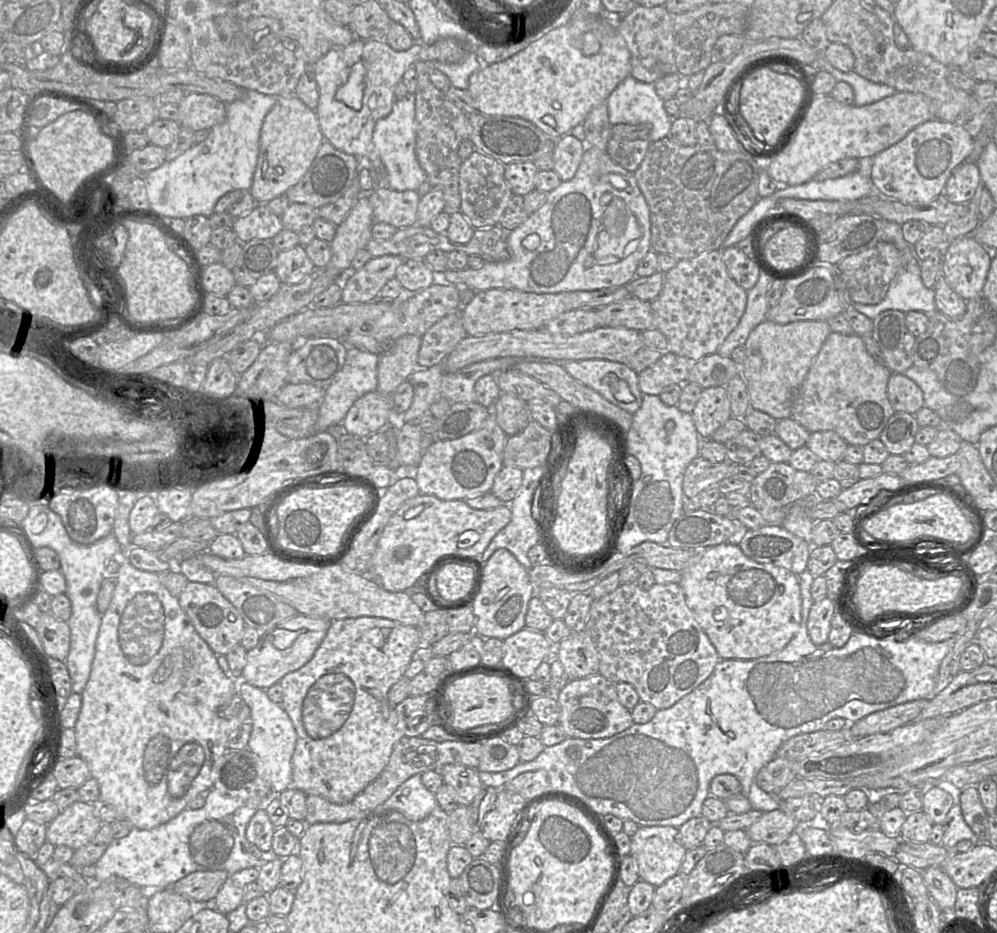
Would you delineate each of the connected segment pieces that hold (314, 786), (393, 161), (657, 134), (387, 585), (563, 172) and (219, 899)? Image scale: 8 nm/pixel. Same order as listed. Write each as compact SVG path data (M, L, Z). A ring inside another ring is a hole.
M358 617L338 619L331 622L325 638L311 660L300 669L286 674L279 682L283 690L281 706L289 715L297 735L296 746L292 756L291 786L302 790L307 795L321 796L335 804L347 804L380 775L390 759L395 744L404 736L396 718L395 705L390 702L388 692L395 683L405 676L405 671L415 651L421 645L422 639L418 628L403 625L386 618Z
M415 93L394 102L391 113L379 119L373 131L373 143L386 168L389 187L396 191L414 190L427 181L427 175L416 156Z
M629 75L608 96L606 104L611 126L621 123L629 125L650 123L651 128L648 136L650 143L670 137L674 117L666 112L664 100L656 93L654 83L645 83Z
M419 494L405 501L391 516L385 526L371 558L369 577L383 589L390 592L403 592L414 585L417 579L428 572L432 564L445 553L458 553L480 557L490 544L493 537L511 520L509 504L488 509L477 510L467 505L465 500L441 500L433 495ZM398 548L409 548L406 559L397 559Z
M570 133L556 140L556 145L552 152L553 170L562 181L568 181L574 177L586 146L585 141L580 141Z
M252 867L229 875L213 900L213 907L227 915L243 903L245 887L257 880L259 868Z

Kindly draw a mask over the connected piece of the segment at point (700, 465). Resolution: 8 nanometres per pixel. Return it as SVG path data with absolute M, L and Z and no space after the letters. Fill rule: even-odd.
M699 455L685 470L682 485L684 496L689 499L695 498L708 487L717 486L720 481L731 476L733 465L740 464L729 461L711 463Z

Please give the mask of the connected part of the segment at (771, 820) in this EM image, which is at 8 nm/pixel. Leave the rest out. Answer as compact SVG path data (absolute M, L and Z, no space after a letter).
M779 808L763 813L745 831L752 843L766 843L776 846L798 829L799 824L797 821Z

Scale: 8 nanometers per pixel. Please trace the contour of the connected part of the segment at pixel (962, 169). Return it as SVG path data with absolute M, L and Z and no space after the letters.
M965 161L948 178L943 195L953 204L967 204L981 185L976 163Z

